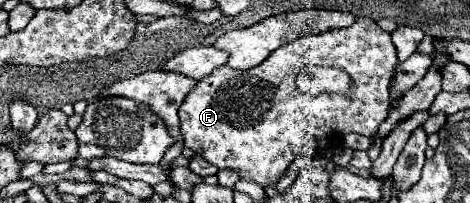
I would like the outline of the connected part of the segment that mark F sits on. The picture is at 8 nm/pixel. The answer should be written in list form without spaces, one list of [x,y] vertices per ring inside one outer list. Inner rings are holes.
[[[358,17],[346,29],[334,29],[320,35],[306,35],[296,39],[294,43],[282,45],[278,51],[274,51],[274,55],[270,55],[270,59],[250,71],[220,67],[212,75],[200,79],[200,83],[194,87],[194,91],[188,93],[178,111],[184,147],[192,149],[196,155],[204,157],[218,169],[236,169],[242,179],[252,179],[262,187],[274,187],[280,175],[290,167],[296,157],[318,157],[320,151],[338,147],[342,135],[346,133],[360,133],[372,137],[378,131],[378,125],[388,115],[388,89],[396,65],[398,57],[390,35],[382,31],[374,19]],[[312,65],[344,69],[352,79],[350,91],[346,95],[322,93],[318,97],[310,97],[298,91],[298,71],[302,71],[302,67]]]

